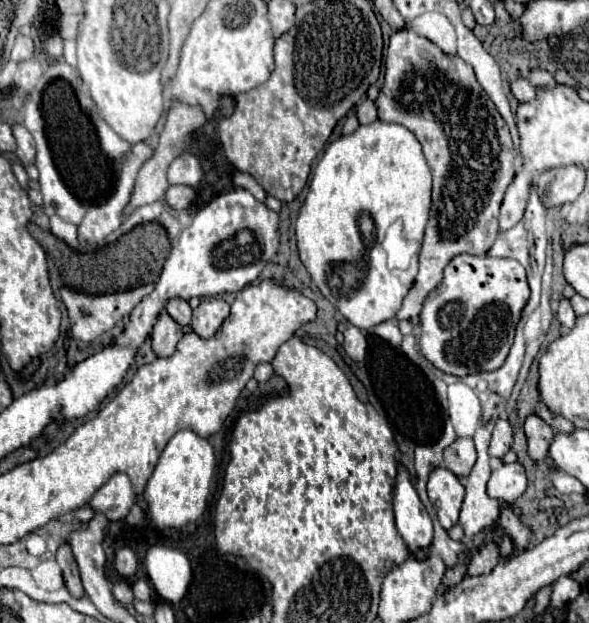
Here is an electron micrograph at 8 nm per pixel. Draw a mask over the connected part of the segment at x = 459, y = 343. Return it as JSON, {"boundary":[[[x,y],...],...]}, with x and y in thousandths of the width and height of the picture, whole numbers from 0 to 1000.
{"boundary":[[[772,411],[749,456],[722,478],[715,510],[715,568],[745,594],[769,604],[834,597],[854,587],[871,552],[874,523],[898,482],[891,430],[868,414]]]}

